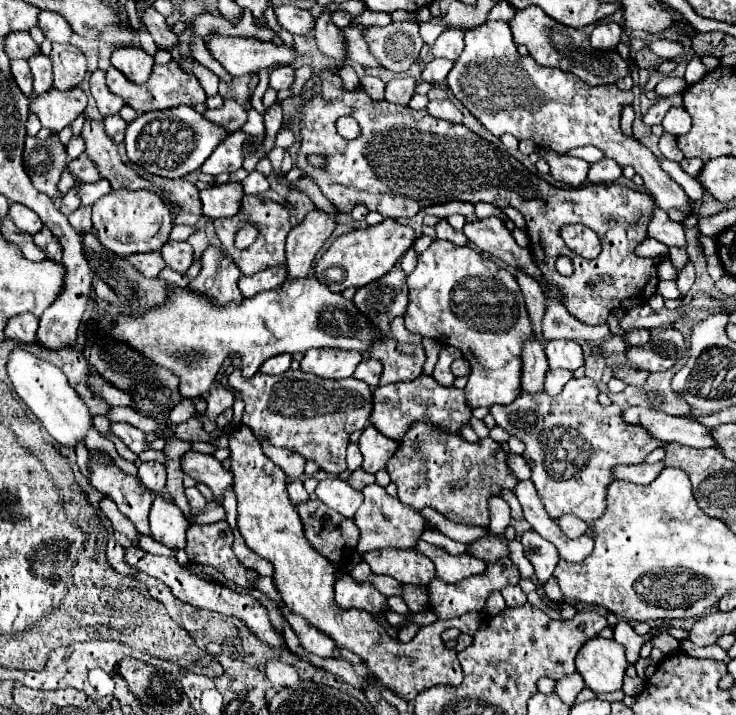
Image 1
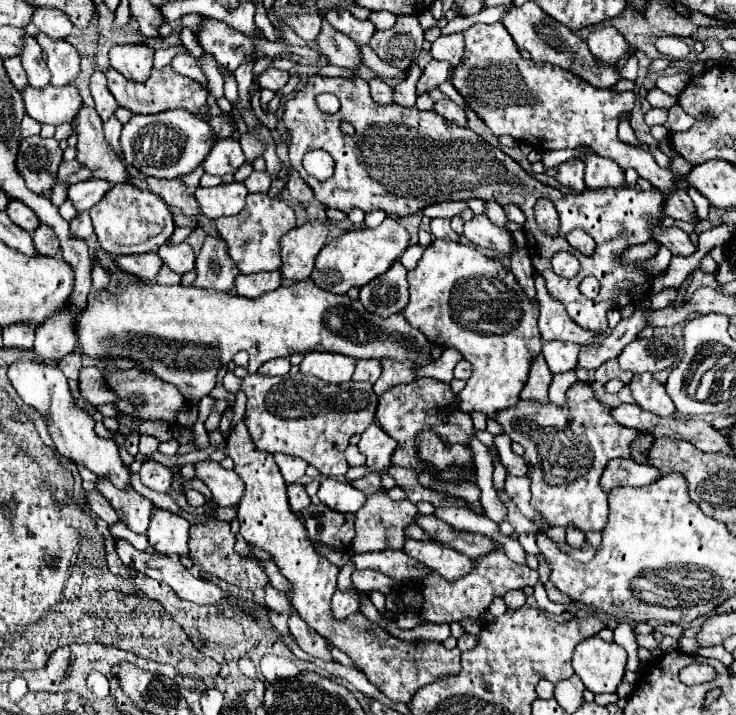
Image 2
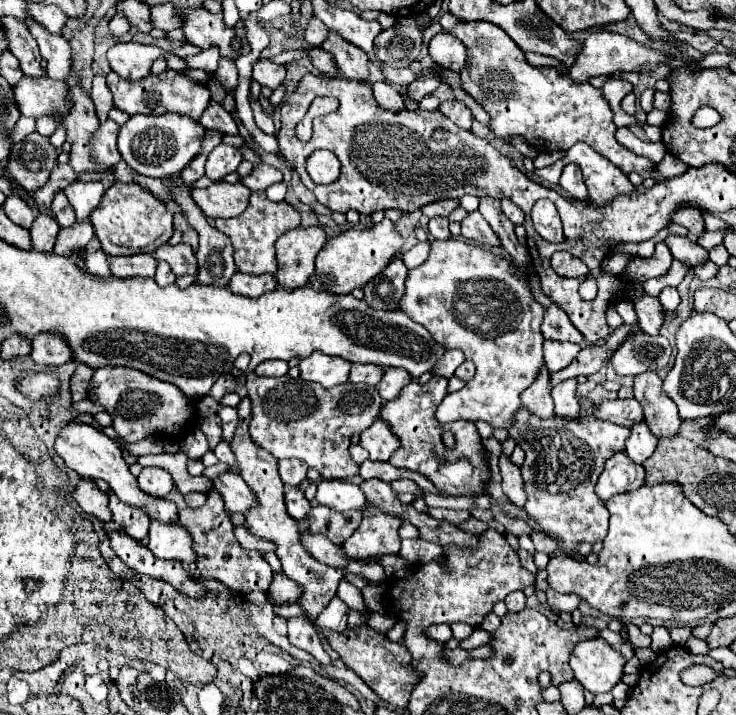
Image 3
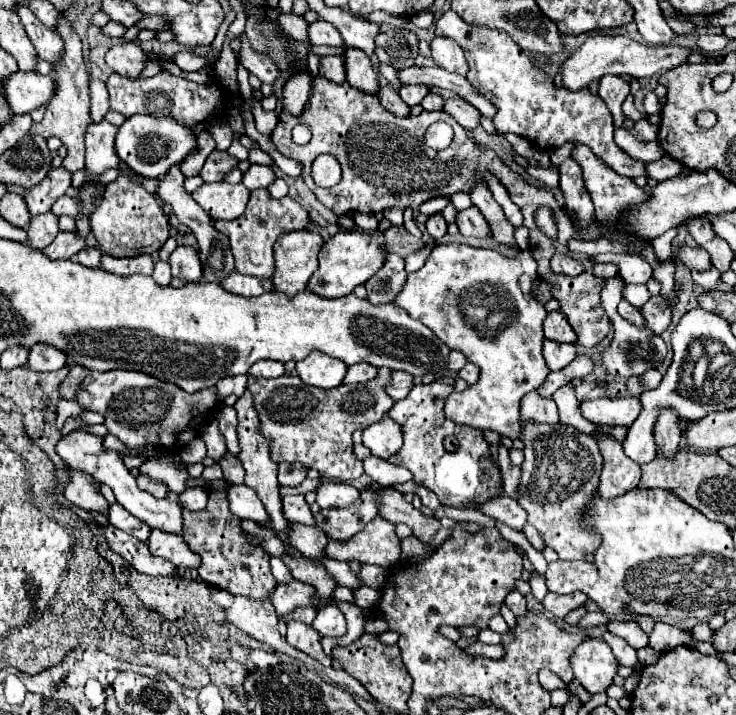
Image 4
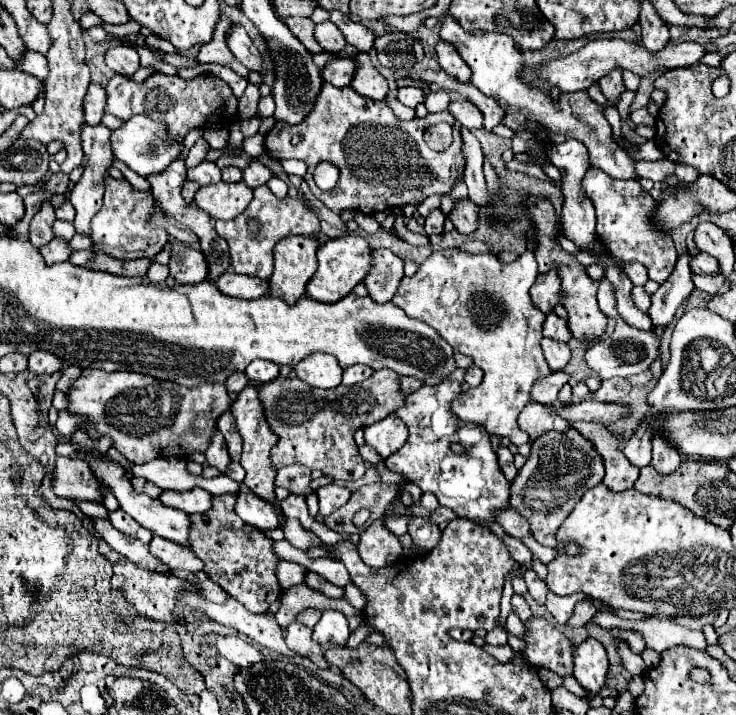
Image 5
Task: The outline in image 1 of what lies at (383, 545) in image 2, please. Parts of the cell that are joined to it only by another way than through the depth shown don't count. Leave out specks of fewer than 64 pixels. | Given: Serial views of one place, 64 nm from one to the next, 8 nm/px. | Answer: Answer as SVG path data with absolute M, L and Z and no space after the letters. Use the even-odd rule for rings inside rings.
M372 484L364 488L364 502L356 512L356 526L360 530L360 540L356 546L358 554L378 550L378 548L414 548L424 530L424 518L418 512L412 512L406 504L400 504L398 498L386 494L384 488Z

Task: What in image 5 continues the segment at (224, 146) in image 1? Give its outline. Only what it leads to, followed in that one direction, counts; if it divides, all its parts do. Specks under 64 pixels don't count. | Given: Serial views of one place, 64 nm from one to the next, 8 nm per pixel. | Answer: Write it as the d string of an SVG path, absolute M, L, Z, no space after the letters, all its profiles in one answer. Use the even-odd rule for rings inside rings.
M202 162L200 166L188 168L188 180L196 182L200 186L208 186L208 184L218 184L220 182L220 168L216 164L210 162Z

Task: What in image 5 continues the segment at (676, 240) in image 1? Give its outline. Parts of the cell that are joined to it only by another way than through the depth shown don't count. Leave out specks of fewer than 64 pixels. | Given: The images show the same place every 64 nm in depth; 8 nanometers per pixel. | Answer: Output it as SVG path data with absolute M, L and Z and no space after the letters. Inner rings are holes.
M700 252L698 256L692 256L690 268L694 274L704 274L704 276L720 276L720 264L718 260L712 260L712 256Z

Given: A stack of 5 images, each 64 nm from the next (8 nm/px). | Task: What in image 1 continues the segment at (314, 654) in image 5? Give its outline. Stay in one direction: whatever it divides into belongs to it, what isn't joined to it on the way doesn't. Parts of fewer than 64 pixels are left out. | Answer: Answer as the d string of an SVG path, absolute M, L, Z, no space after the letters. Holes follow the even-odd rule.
M288 614L286 616L288 624L292 626L292 630L298 634L300 638L300 646L310 652L310 654L316 654L316 656L322 656L322 658L332 658L334 656L334 640L324 636L320 630L316 630L314 626L310 626L302 616L296 616L296 614Z

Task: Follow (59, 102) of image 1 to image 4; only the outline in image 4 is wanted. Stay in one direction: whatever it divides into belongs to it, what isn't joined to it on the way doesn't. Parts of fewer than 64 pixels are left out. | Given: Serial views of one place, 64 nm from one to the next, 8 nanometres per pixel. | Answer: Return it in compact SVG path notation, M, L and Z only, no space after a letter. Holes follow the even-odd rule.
M14 72L2 80L4 98L8 100L8 108L12 114L28 114L30 110L46 104L54 94L52 76L40 76L36 72Z

